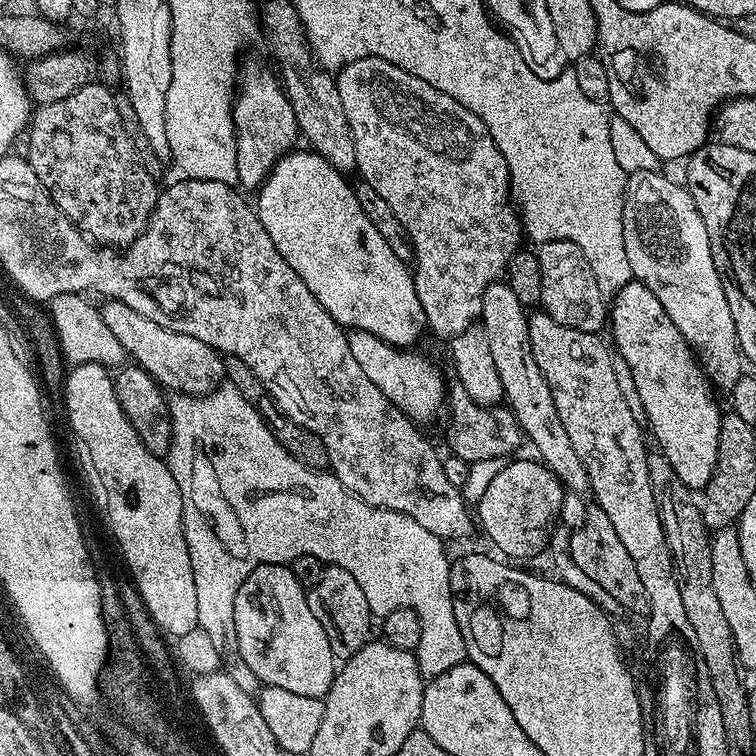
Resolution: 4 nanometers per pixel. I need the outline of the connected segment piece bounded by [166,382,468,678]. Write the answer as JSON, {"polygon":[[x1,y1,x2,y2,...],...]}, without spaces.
{"polygon":[[227,382,221,383,219,386,212,389,211,392,202,396,185,396,183,394,176,394,171,397,168,409,172,415,172,445,168,451,166,457,166,463,169,470,174,474,174,482,178,482,178,490,182,494,182,514,184,515,184,537,186,538,186,546,188,547,188,553,190,554,190,566,194,570,194,590,198,590,198,627,202,630,206,630,206,634,210,637,213,646,218,649,221,661,225,665,241,663,240,651,238,650,238,634,236,633,236,627,234,626,234,598,238,594,238,586,242,586,244,579,256,569,259,564,288,564,294,558,299,556,313,556,318,558,324,565,331,566,333,568,345,568,350,570,350,574,354,574,354,578,358,582,358,586,362,586,362,594,366,594,366,602,370,602,370,610,373,617,382,618,386,612,393,612,402,607,408,607,410,610,414,610,414,614,418,614,420,619,420,645,414,649,414,655,416,661,420,664,420,674,425,678,431,678,438,674,446,674,446,670,450,670,454,666,465,663,468,651,466,650,466,642,462,638,462,634,458,630,458,622,454,618,454,606,452,605,452,587,450,586,450,570,452,569,452,560,446,549,445,541,441,540,439,536,430,534,430,530,426,530,422,526,418,526,418,522,414,522,414,518,410,518,406,514,401,512,395,512,394,510,386,510,385,508,375,508,365,502,365,500,359,500,358,497,353,496,351,492,347,492,342,486,342,482,338,482,338,478,332,475,331,471,325,470,322,472,315,472,310,470,306,466,302,466,302,462,298,462,298,458,294,458,290,453,283,448,280,443,277,442,275,434,268,429,268,423,264,420,264,417,260,415,259,410,253,406,246,398,242,398,242,394,234,385]]}

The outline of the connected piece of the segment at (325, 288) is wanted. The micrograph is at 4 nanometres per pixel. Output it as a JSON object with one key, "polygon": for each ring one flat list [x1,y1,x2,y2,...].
{"polygon":[[292,150,277,161,275,166,273,166,272,172,269,173,264,183,258,189,260,197,254,200,256,214,262,222,262,226,266,226,266,234,270,234,270,242,274,242,274,246,278,246,278,254,282,254,282,258,286,258,286,262,290,262,290,270,294,270,294,274,298,274,298,278,302,278,302,282,306,282,306,290,310,290,310,294,314,294,314,298,318,298,318,302,324,307,326,314,330,314,330,318,334,318,339,322,341,328,345,330,369,331,370,334,376,335,395,348,407,349,409,346,415,345,412,343,423,332,426,332,426,325,424,323,422,302,418,302,416,281,409,265,400,261,397,255,390,250,390,247,386,246,386,241,378,234,377,227,366,218,362,206,358,204,358,199,355,198,355,190,350,183,349,177,345,173,336,170,319,153,313,150,305,150,306,152,298,151]]}

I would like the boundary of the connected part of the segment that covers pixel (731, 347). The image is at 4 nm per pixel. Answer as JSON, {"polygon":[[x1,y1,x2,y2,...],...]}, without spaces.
{"polygon":[[663,171,636,172,627,177,624,186,624,209,622,210,622,238,626,246,626,258,630,258,633,277,652,291,654,298,662,302,662,310,670,314,670,322,678,326,682,338,696,353,700,367,717,389,731,390,742,375,742,357,738,334,734,328,734,314,730,314,730,302,726,302,726,290,722,290,722,278,714,266,710,254,710,225,702,222,698,206,683,183,675,184]]}

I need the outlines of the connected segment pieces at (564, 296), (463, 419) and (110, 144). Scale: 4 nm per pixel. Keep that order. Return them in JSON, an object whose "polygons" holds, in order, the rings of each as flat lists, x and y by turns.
{"polygons":[[[555,240,539,245,538,255,542,276,539,303,543,311,547,312,550,318,554,318,554,322,570,326,570,330,603,333,603,328,605,331,610,320,610,308,602,290,598,290,594,270,590,270,590,262,586,262,586,254,582,254,582,250,574,246,574,242]],[[453,383,447,393,447,414,448,444,452,447,449,448,451,455,468,461,472,466,483,460,499,461,507,452,518,447,520,440,522,444,520,424,511,408,507,406,490,408,482,406,478,402,474,402,474,398,470,398,470,394,466,394,466,390,462,390,462,386,458,383]],[[89,82,82,85,78,90,74,90,74,94,70,94,66,98,62,98,58,102,50,102,49,104,41,104,33,111,30,117,30,123,26,129,26,140,28,136,28,152,26,151,26,159,30,167,34,170,34,174,40,179,41,184,48,189,52,201,64,211,72,219,73,224,84,233,85,236,91,238,97,245,111,246,117,250,123,250,132,244,144,233,144,228,148,225,148,218,152,208,156,205,158,195,157,177,150,175,146,170,141,153,136,153,136,144,128,137,128,128,124,125,124,116,120,113,120,108,116,105,116,100,112,97,112,92,104,84,96,84,97,82]]]}

